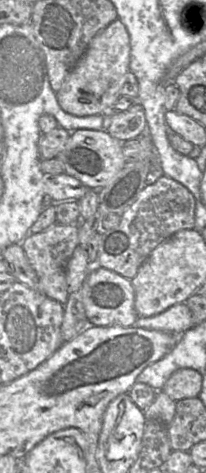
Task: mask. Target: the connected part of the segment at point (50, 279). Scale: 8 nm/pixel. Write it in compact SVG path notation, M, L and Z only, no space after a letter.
M55 223L43 232L30 233L21 242L24 253L38 277L37 291L63 305L66 304L69 297L66 281L67 264L75 248L79 245L78 232L79 224Z

